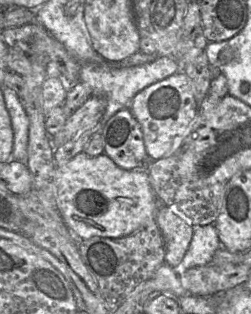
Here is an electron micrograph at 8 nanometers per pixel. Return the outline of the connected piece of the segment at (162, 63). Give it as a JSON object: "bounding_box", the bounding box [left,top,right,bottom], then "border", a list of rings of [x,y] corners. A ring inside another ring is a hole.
{"bounding_box":[79,57,179,125],"border":[[[159,57],[155,61],[133,67],[120,67],[112,63],[82,63],[79,81],[86,84],[92,95],[103,96],[107,101],[105,112],[101,118],[101,125],[118,111],[131,107],[135,95],[146,87],[157,83],[179,71],[179,65],[173,57]]]}

